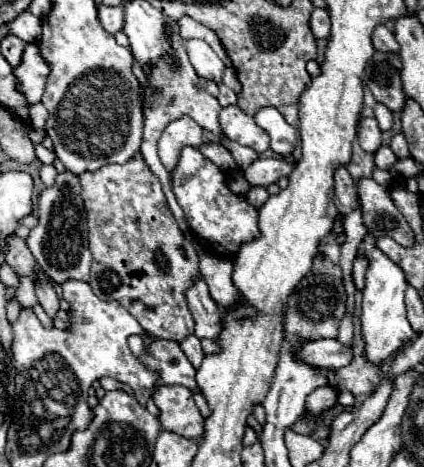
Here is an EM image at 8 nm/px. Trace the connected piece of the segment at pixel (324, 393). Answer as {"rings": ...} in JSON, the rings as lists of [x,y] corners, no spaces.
{"rings":[[[325,385],[325,387],[319,387],[319,389],[315,389],[315,391],[307,397],[307,411],[319,413],[319,411],[331,407],[331,405],[335,403],[335,399],[337,399],[335,389],[327,389],[327,385]]]}

